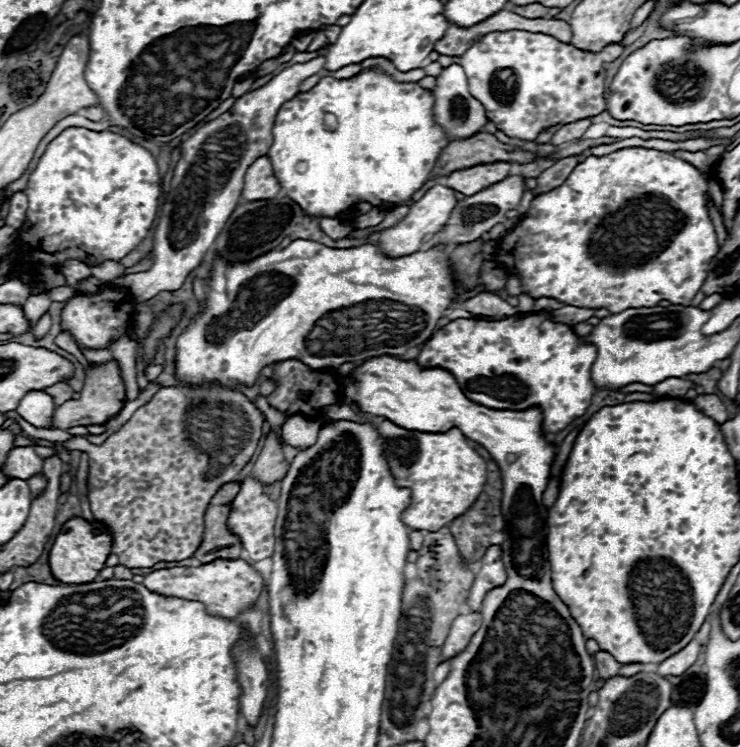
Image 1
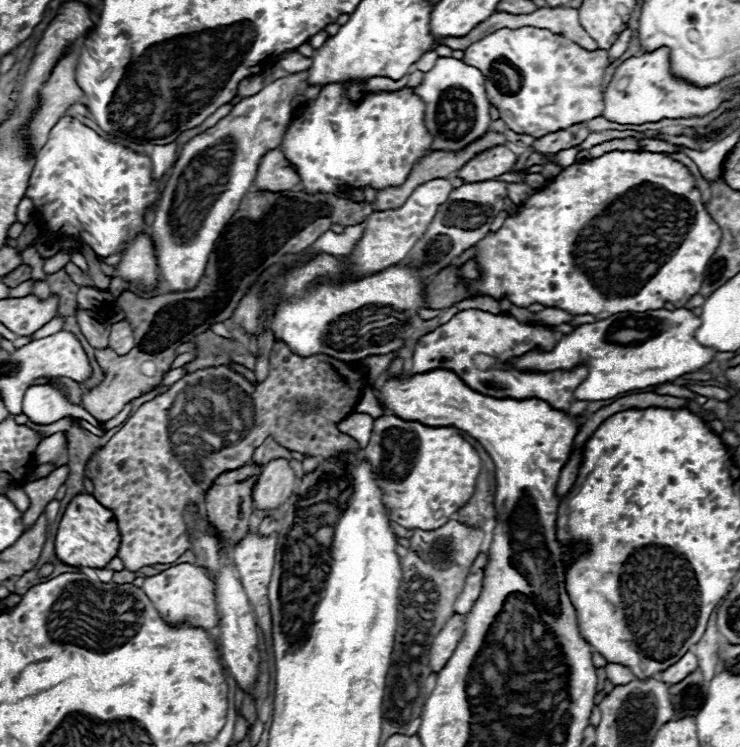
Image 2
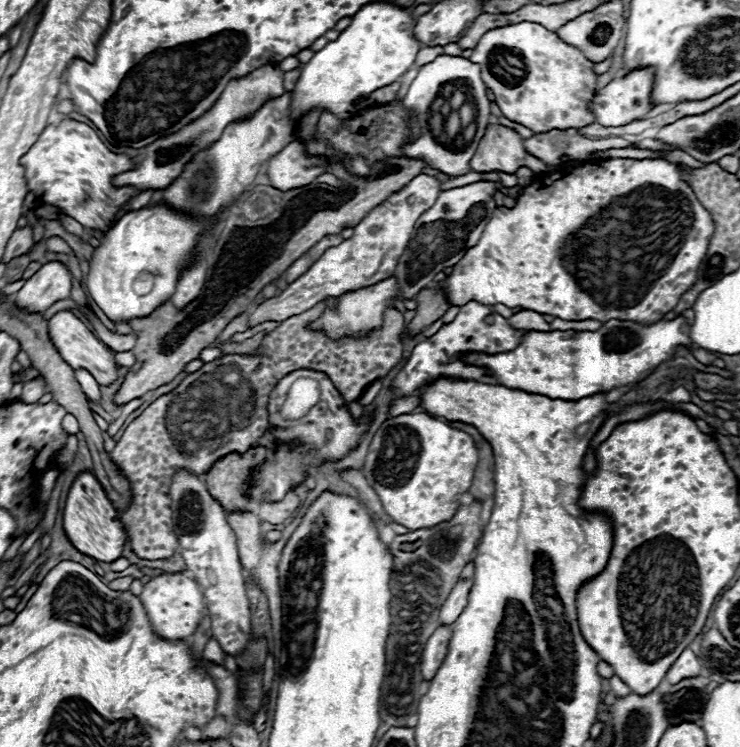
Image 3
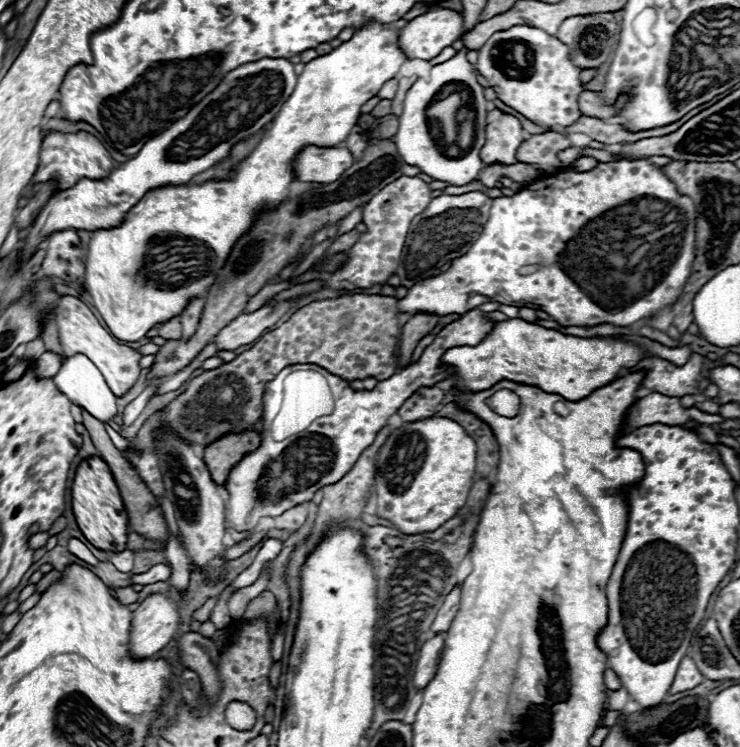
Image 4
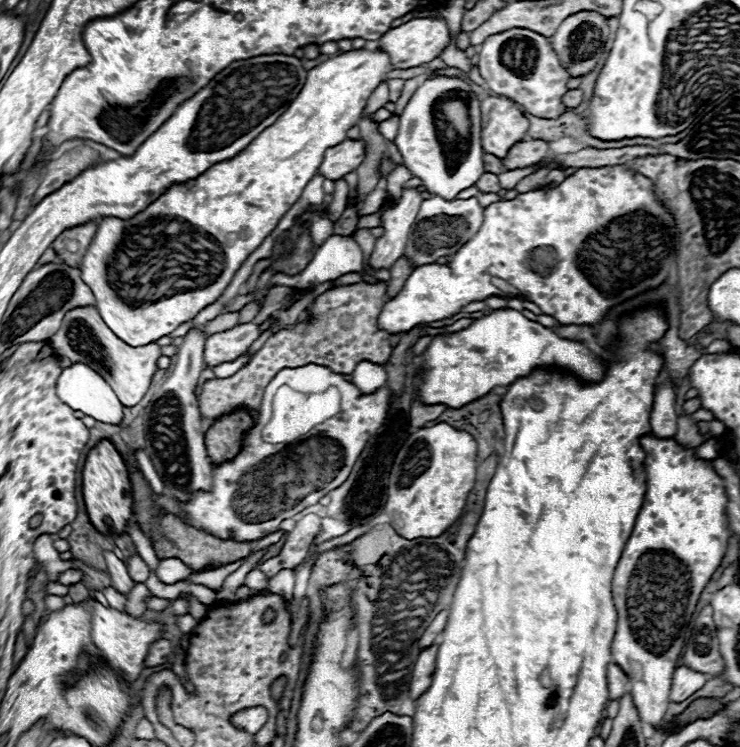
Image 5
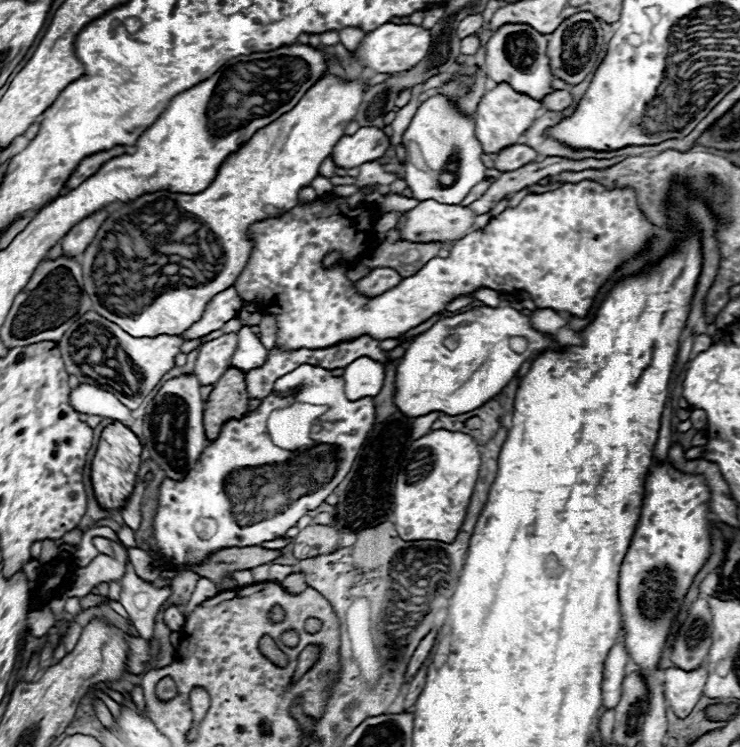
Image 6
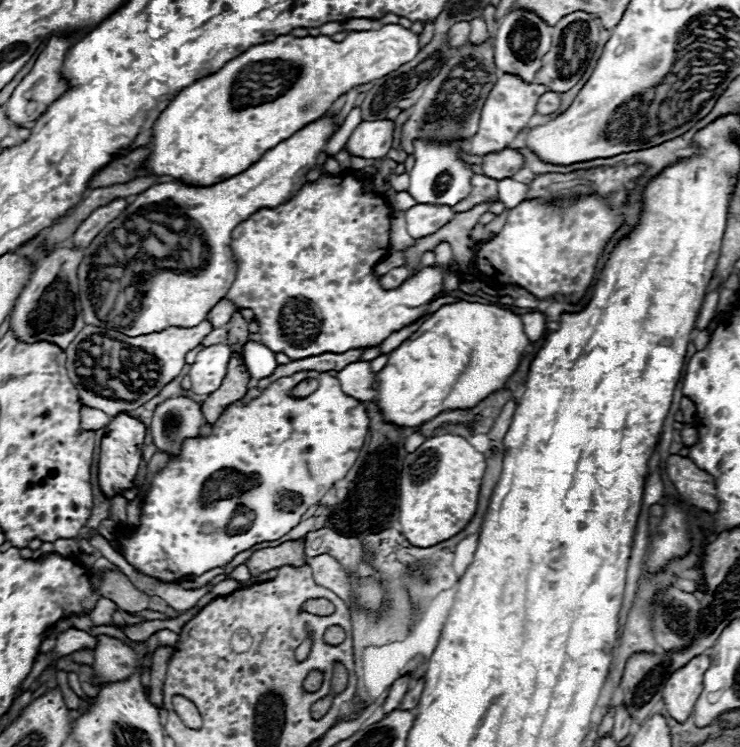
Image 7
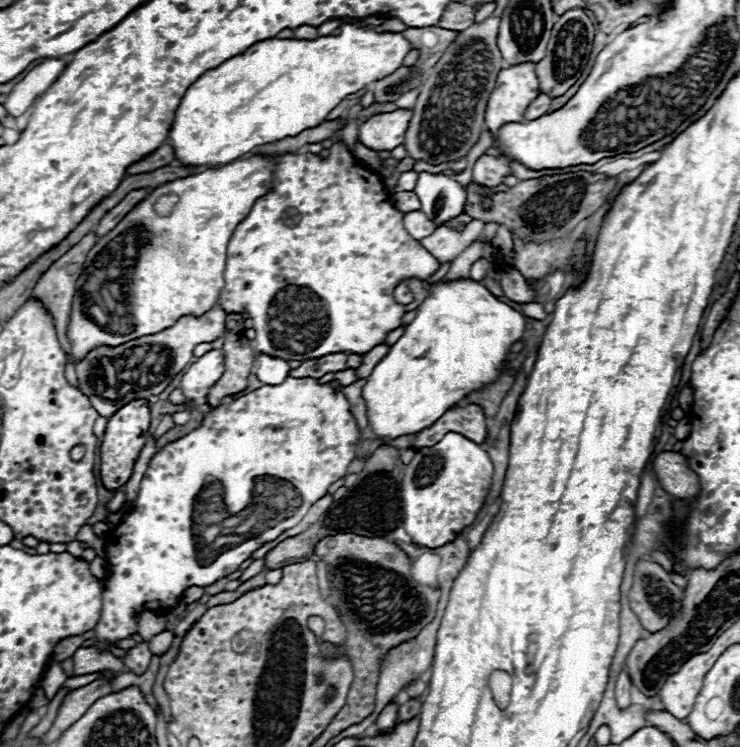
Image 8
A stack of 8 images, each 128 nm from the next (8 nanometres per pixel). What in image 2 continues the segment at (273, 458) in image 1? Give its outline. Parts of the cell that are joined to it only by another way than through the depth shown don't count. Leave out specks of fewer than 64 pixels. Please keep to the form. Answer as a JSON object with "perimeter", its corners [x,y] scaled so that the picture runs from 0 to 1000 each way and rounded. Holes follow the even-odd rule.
{"perimeter":[[[370,613],[354,624],[354,632],[343,648],[343,659],[341,659],[343,675],[354,683],[376,680],[389,669],[397,648],[400,648],[400,637],[389,616]]]}

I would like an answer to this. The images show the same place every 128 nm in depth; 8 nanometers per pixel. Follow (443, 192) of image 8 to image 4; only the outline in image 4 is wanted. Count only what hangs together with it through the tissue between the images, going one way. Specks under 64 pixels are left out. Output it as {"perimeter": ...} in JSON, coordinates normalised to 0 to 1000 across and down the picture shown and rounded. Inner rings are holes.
{"perimeter":[[[630,67],[619,70],[616,75],[611,75],[608,80],[597,83],[597,86],[589,86],[584,88],[581,99],[573,102],[573,104],[565,104],[554,120],[549,123],[549,134],[546,134],[546,147],[538,158],[538,177],[532,182],[532,193],[538,198],[538,206],[543,209],[543,214],[554,222],[565,222],[573,233],[589,238],[589,241],[597,241],[608,249],[627,249],[632,246],[635,241],[641,241],[649,230],[649,225],[654,222],[651,214],[649,214],[649,198],[654,193],[654,169],[657,169],[657,139],[659,134],[654,131],[654,118],[649,115],[646,104],[643,104],[643,96],[641,96],[641,86],[635,86],[630,80]],[[608,110],[624,110],[627,115],[632,115],[641,126],[641,139],[643,139],[643,163],[646,163],[646,171],[641,177],[641,190],[632,201],[632,206],[619,206],[619,209],[611,209],[611,206],[600,206],[597,198],[592,198],[592,190],[584,185],[581,179],[581,163],[578,163],[578,155],[576,155],[576,147],[581,142],[581,137],[589,131],[589,126],[597,120],[597,115],[608,112]]]}

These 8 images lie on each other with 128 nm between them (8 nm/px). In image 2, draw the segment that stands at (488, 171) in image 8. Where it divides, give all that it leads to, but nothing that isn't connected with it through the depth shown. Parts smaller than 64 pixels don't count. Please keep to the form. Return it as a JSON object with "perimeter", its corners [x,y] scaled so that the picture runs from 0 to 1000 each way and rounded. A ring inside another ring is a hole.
{"perimeter":[[[776,166],[765,174],[754,174],[754,177],[743,177],[727,187],[722,187],[722,201],[732,203],[732,206],[749,206],[773,195],[781,195],[784,190],[792,187],[792,182],[797,179],[797,174],[792,171],[792,166]],[[873,185],[865,190],[865,198],[868,201],[876,201],[876,203],[897,203],[897,206],[911,206],[911,203],[922,203],[919,195],[911,195],[900,187],[881,187],[881,185]]]}

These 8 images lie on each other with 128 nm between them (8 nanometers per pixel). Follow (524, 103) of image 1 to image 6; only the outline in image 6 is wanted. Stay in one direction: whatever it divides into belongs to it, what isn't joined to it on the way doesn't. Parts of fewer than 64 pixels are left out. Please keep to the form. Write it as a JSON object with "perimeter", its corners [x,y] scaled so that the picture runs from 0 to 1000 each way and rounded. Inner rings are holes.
{"perimeter":[[[681,32],[657,59],[657,102],[670,112],[689,112],[697,123],[705,123],[722,134],[735,134],[749,123],[749,102],[743,96],[743,78],[738,72],[741,54],[714,32]]]}

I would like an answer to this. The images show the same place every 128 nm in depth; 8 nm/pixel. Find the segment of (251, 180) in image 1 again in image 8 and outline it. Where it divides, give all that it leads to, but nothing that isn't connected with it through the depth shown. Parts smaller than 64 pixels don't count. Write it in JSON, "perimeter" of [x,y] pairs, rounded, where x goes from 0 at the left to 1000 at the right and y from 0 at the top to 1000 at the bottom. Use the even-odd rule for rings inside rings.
{"perimeter":[[[535,147],[522,153],[508,153],[500,161],[489,163],[484,171],[484,187],[495,198],[511,201],[532,201],[546,190],[546,177],[557,158],[554,147]]]}

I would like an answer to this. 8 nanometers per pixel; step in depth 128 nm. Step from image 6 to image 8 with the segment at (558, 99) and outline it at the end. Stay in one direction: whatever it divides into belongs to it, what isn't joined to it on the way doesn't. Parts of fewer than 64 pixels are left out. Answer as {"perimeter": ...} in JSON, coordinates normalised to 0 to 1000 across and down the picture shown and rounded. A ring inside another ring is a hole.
{"perimeter":[[[730,126],[716,142],[714,142],[714,147],[711,147],[711,153],[708,153],[708,158],[711,161],[724,161],[724,158],[730,158],[730,155],[735,155],[735,153],[741,153],[741,145],[743,145],[743,139],[746,139],[746,134],[743,134],[743,129],[738,129],[738,126]]]}

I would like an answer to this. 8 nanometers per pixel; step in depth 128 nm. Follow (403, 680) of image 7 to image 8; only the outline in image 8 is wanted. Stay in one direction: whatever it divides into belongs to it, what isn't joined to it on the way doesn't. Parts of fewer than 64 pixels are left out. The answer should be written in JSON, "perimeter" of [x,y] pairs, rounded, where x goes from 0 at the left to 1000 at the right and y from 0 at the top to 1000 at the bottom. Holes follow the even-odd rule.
{"perimeter":[[[530,937],[530,940],[522,942],[522,948],[511,959],[511,967],[508,967],[511,977],[530,977],[535,961],[538,961],[538,940]]]}

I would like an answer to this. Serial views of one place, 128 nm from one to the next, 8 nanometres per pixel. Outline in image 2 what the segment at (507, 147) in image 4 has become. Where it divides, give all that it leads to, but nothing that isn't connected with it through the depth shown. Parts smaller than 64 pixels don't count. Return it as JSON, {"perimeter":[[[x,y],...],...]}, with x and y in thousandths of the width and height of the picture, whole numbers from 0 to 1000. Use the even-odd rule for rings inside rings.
{"perimeter":[[[673,195],[643,206],[635,217],[630,217],[616,230],[616,236],[624,238],[630,246],[641,246],[641,244],[673,238],[689,230],[695,220],[697,220],[697,206],[692,206],[684,195]]]}

